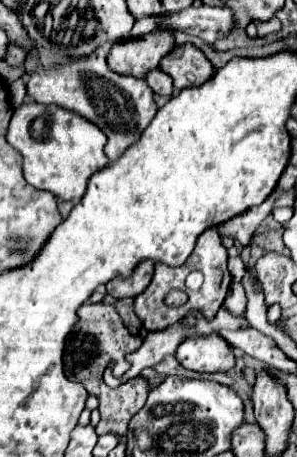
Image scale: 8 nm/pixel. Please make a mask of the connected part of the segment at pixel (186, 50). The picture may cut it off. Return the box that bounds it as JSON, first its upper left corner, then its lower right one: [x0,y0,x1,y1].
[160,43,214,91]

